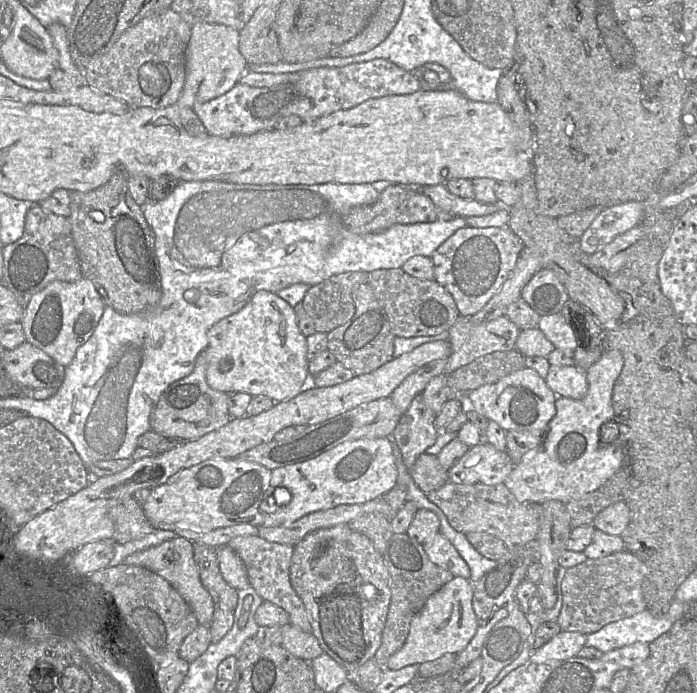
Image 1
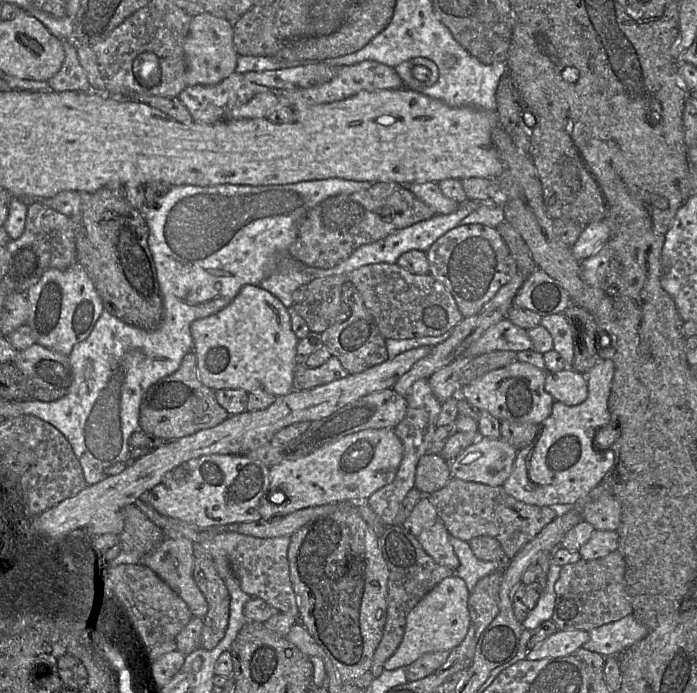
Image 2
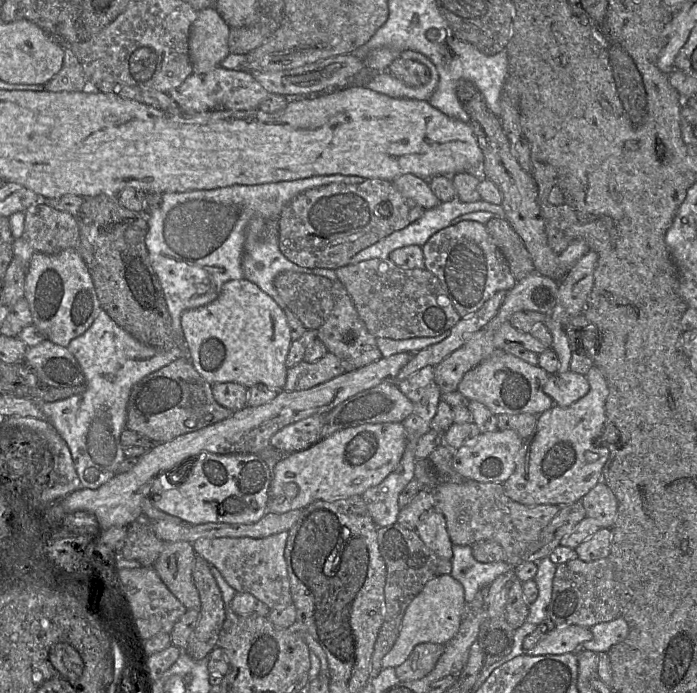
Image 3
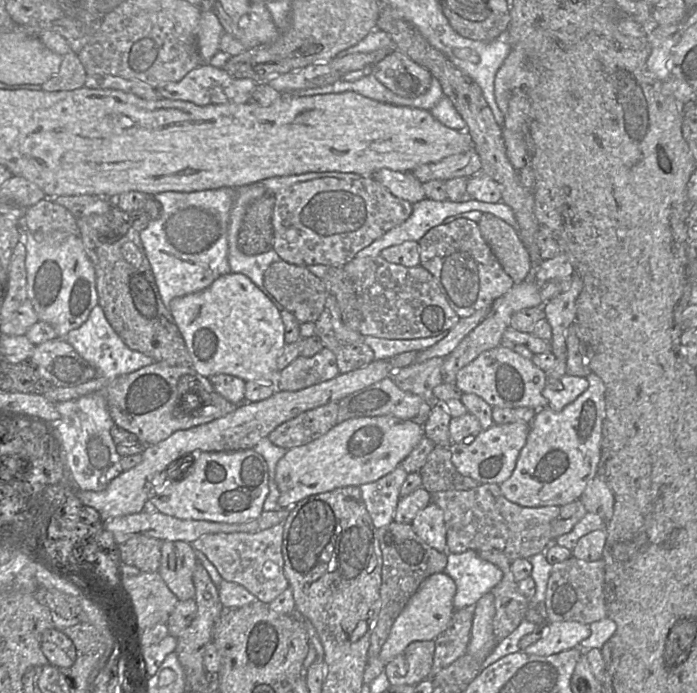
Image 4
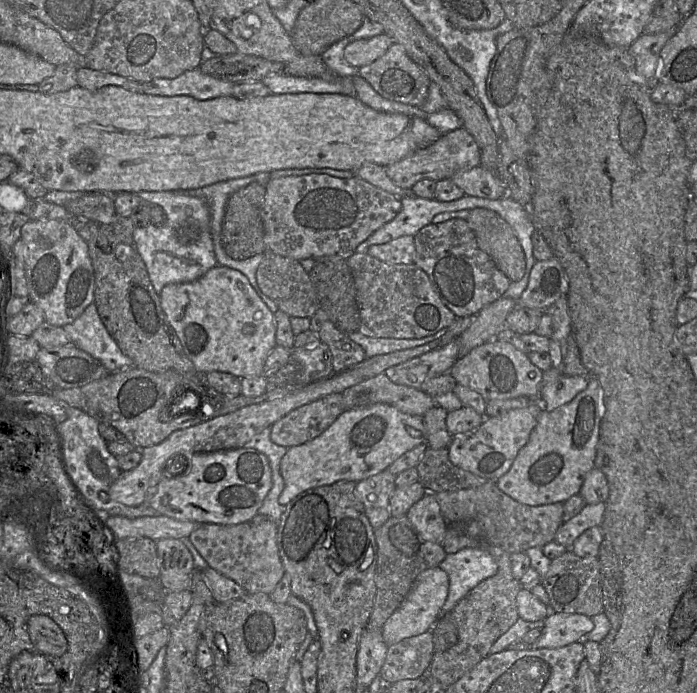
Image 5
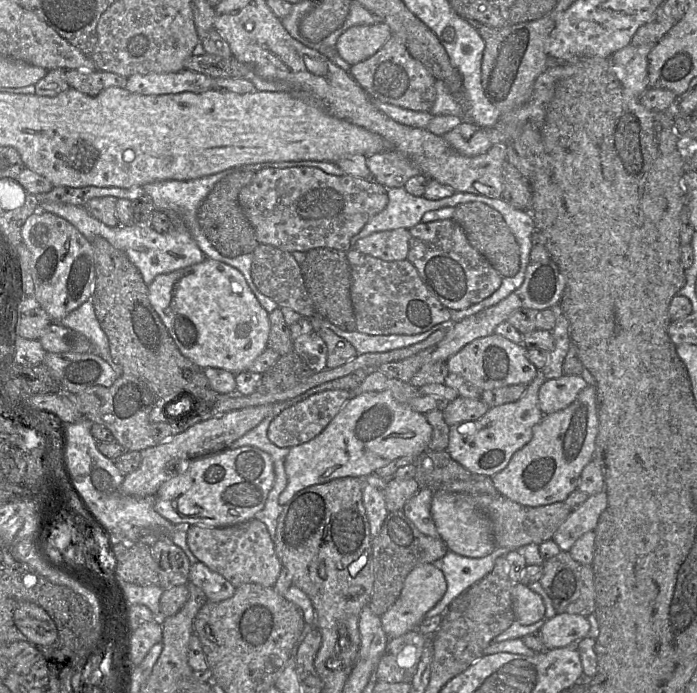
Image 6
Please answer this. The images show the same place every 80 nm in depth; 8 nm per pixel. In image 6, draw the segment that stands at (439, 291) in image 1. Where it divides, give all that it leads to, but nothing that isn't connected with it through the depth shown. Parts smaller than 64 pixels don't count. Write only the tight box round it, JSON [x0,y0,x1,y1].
[347,248,450,335]

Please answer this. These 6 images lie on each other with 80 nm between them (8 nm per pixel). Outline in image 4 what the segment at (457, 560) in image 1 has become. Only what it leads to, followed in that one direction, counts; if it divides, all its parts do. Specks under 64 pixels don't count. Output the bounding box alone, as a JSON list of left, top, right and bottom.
[411,502,451,555]

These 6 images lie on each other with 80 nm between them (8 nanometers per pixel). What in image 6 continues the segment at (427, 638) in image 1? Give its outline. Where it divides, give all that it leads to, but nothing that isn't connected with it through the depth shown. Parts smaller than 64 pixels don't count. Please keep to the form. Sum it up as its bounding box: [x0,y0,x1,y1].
[380,564,447,639]

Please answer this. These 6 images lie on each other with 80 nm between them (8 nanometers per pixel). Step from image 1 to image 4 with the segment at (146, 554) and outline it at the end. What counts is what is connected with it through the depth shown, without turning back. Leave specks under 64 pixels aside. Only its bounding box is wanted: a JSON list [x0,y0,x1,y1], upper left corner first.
[159,541,197,601]

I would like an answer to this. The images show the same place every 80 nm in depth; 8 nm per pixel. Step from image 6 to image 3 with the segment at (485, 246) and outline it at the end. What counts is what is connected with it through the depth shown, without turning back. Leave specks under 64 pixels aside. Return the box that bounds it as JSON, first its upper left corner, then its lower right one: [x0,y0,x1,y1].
[485,217,535,282]

